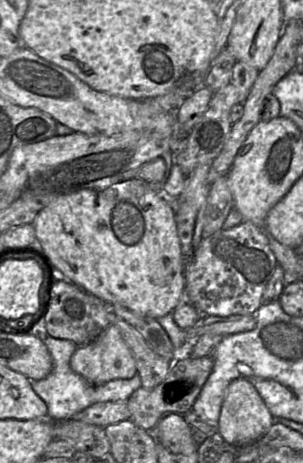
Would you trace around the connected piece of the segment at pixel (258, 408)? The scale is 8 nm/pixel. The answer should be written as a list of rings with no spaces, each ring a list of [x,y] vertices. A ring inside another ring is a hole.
[[[244,378],[230,382],[218,420],[218,433],[231,445],[248,445],[264,436],[275,422],[254,385]]]

